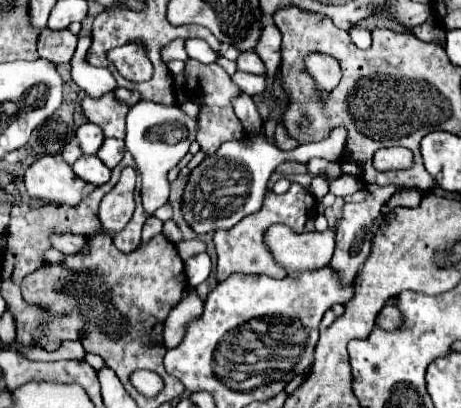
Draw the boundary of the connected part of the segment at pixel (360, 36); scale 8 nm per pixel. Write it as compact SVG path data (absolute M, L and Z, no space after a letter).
M352 28L352 30L350 30L350 36L352 36L352 42L354 42L358 48L362 48L362 50L366 50L366 48L372 44L370 32L368 32L366 28Z

